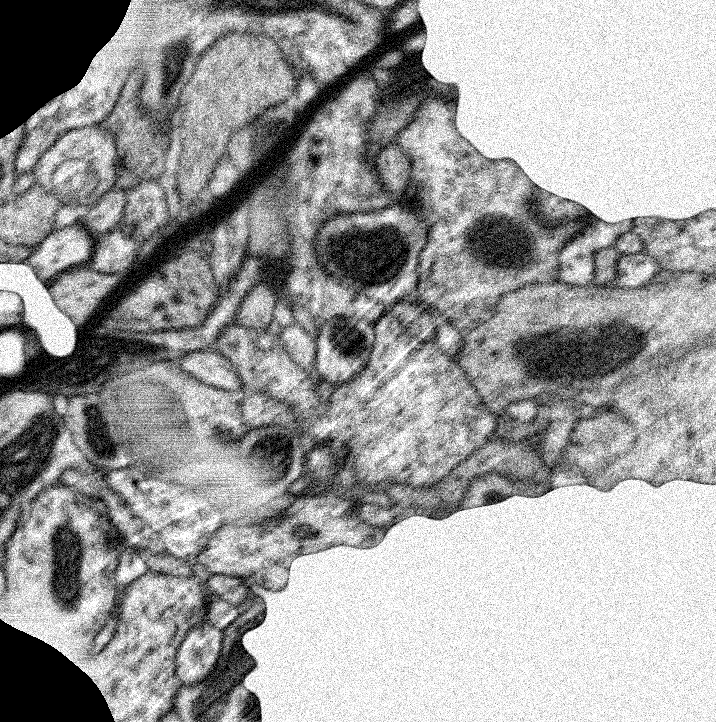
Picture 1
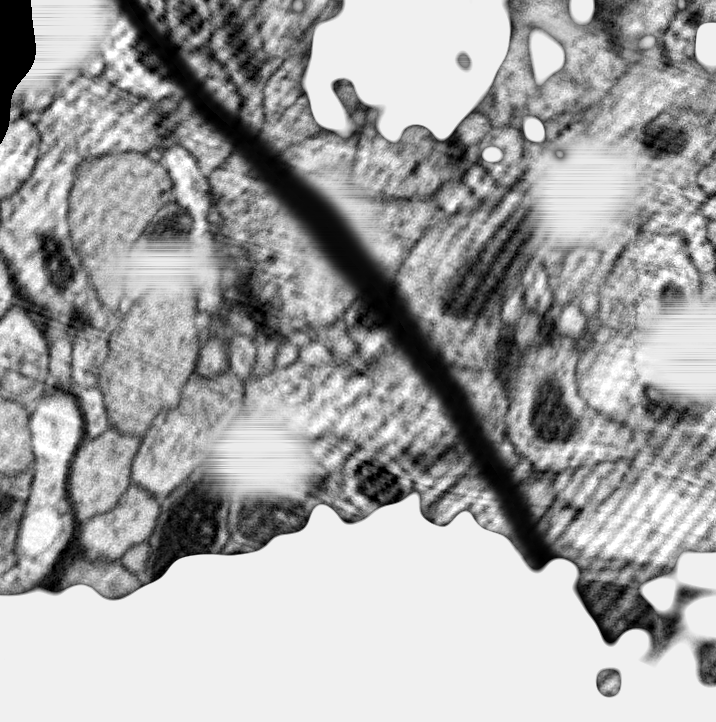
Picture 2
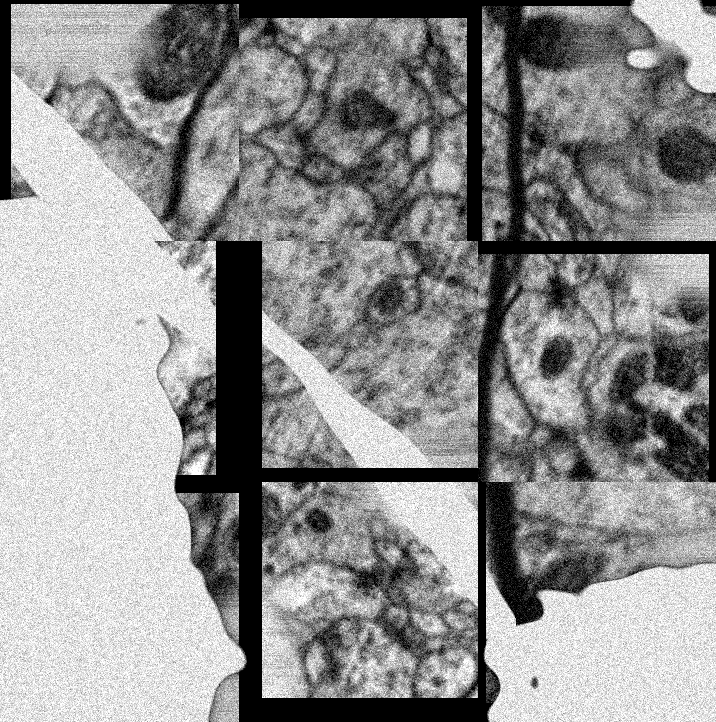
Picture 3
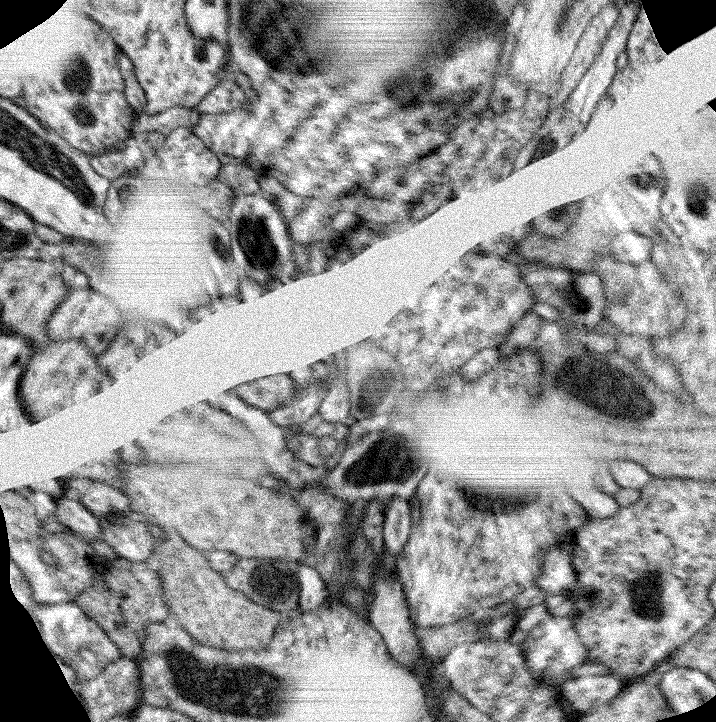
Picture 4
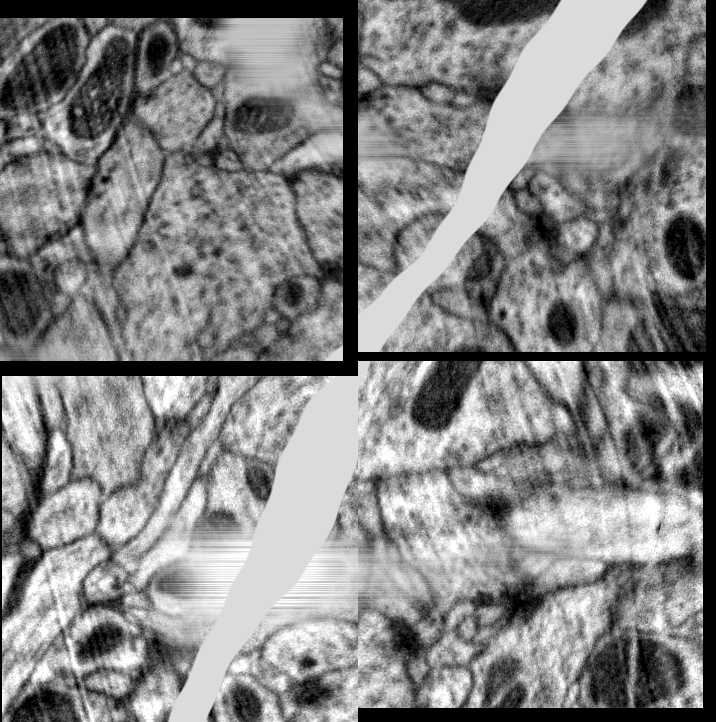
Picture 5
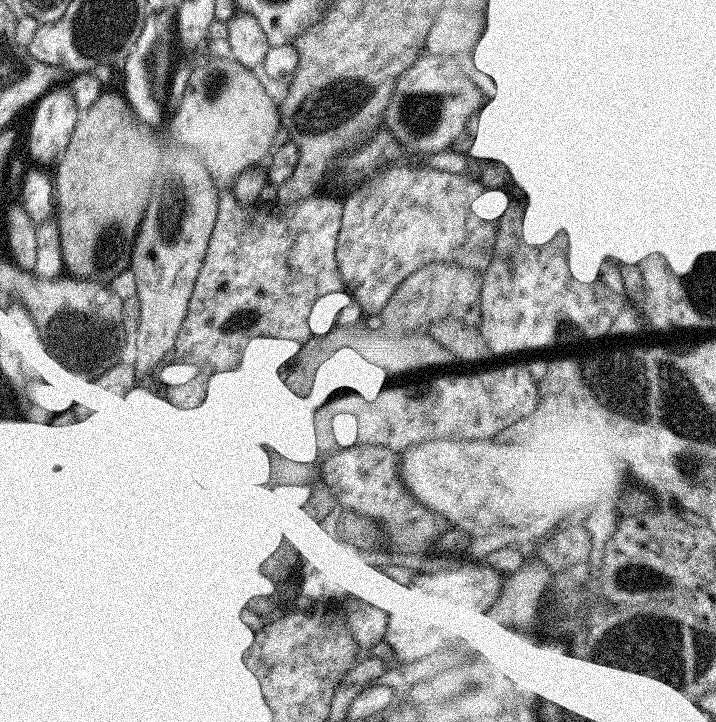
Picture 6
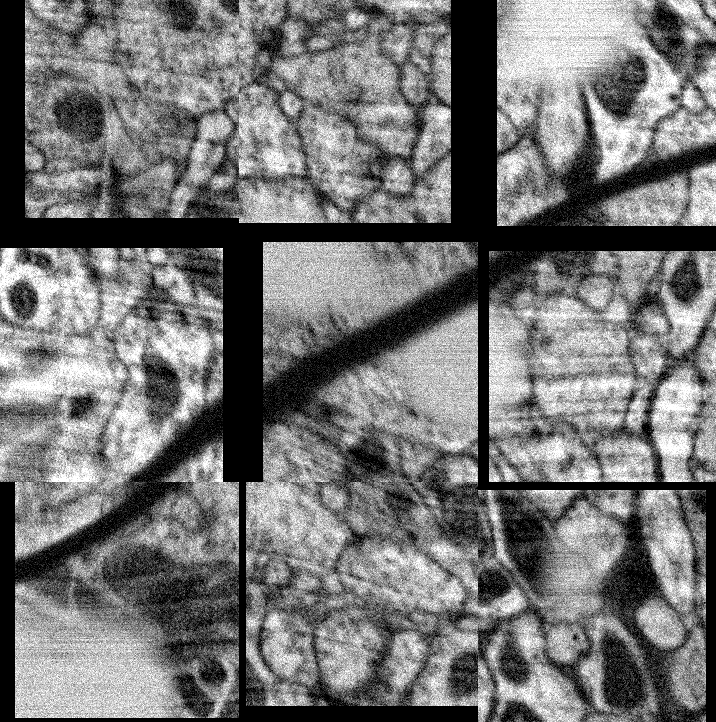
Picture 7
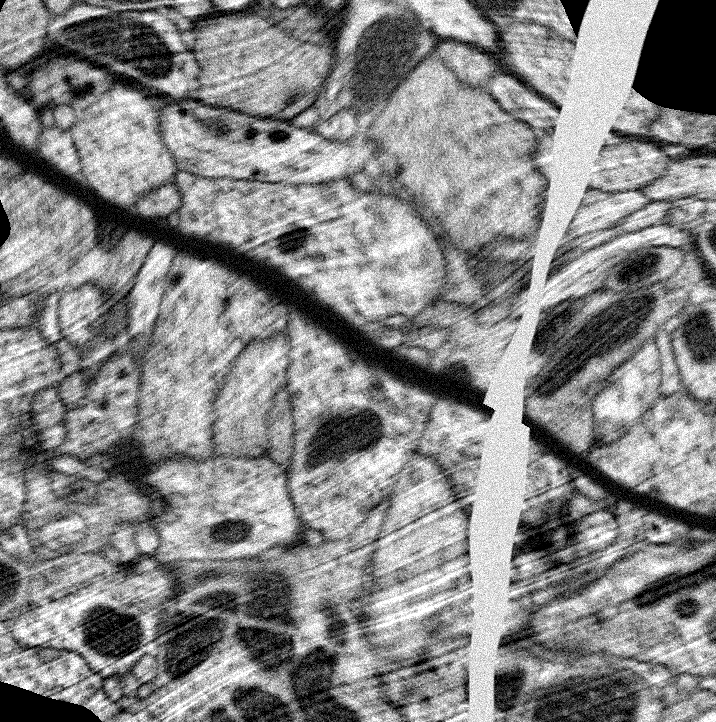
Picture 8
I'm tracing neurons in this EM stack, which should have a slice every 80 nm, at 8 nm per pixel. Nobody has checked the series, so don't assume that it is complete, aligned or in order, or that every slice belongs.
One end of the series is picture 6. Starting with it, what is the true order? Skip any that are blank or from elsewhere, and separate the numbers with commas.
6, 8, 5, 3, 7, 2, 1, 4

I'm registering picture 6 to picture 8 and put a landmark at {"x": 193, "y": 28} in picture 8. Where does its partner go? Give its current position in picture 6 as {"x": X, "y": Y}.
{"x": 110, "y": 100}

